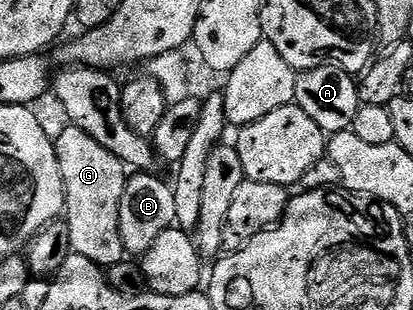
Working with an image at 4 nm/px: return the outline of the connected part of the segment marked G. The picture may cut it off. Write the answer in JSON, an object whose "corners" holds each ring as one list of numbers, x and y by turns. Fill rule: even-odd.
{"corners":[[71,125,55,136,56,156,64,182,64,209,75,254,94,261,102,269,118,265,126,258,118,229,122,193,128,184,129,172,124,162,110,149,98,145,90,133]]}

